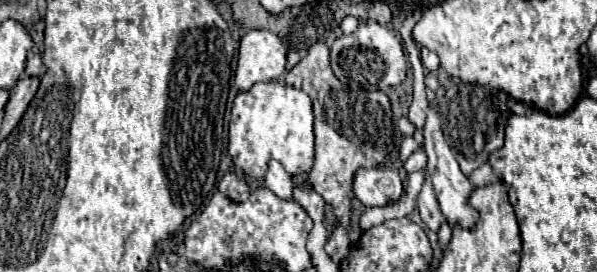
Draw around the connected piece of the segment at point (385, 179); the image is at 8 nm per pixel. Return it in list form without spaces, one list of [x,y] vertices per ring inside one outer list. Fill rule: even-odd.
[[[409,136],[401,144],[397,160],[393,164],[389,164],[387,168],[359,168],[353,178],[355,198],[367,208],[387,206],[387,204],[397,202],[403,192],[399,168],[415,150],[417,150],[417,144],[415,144],[413,136]]]

